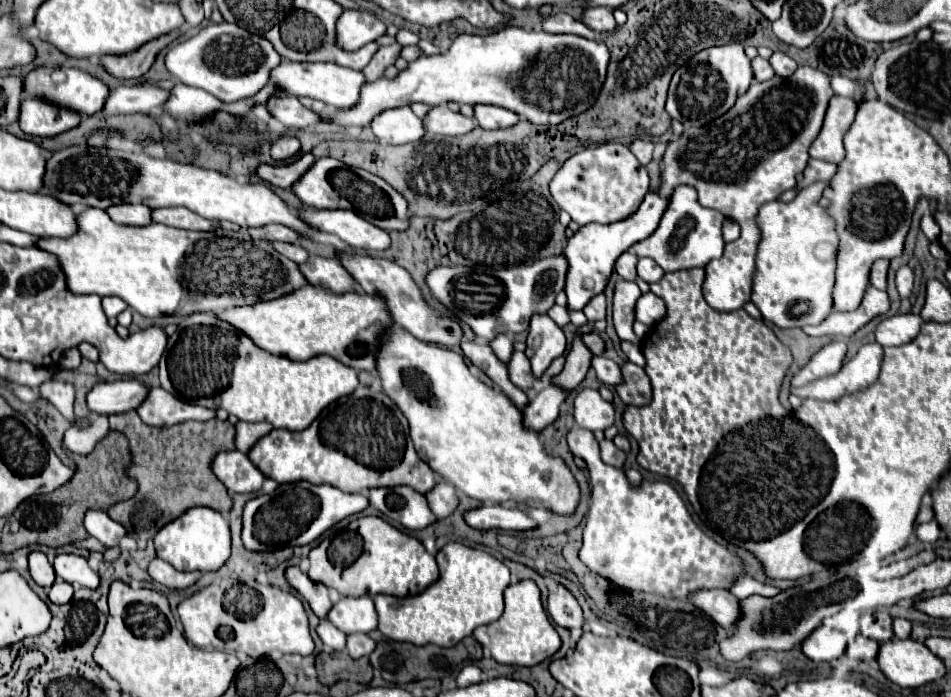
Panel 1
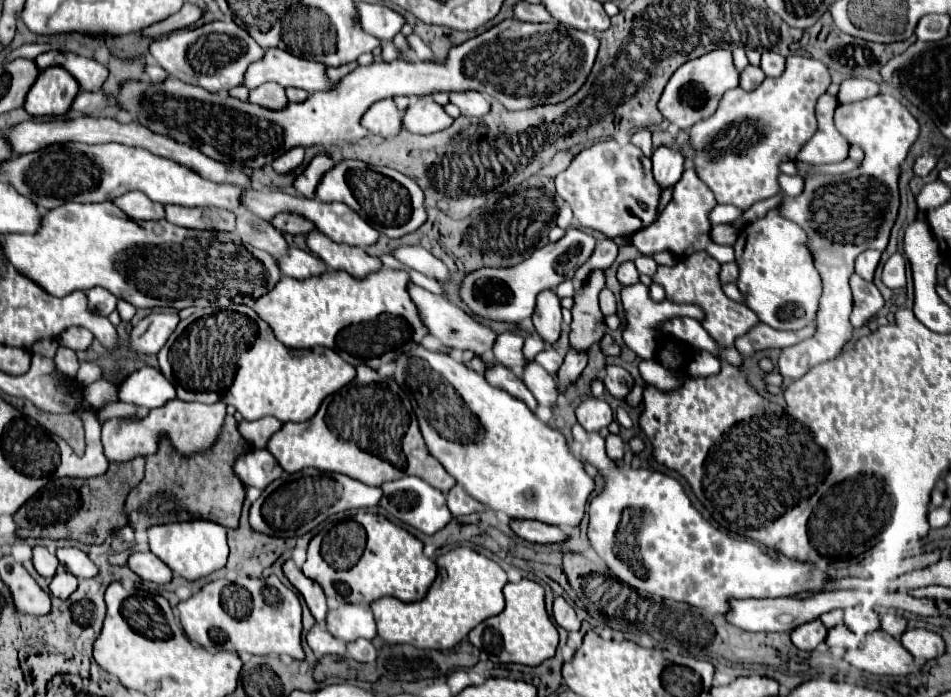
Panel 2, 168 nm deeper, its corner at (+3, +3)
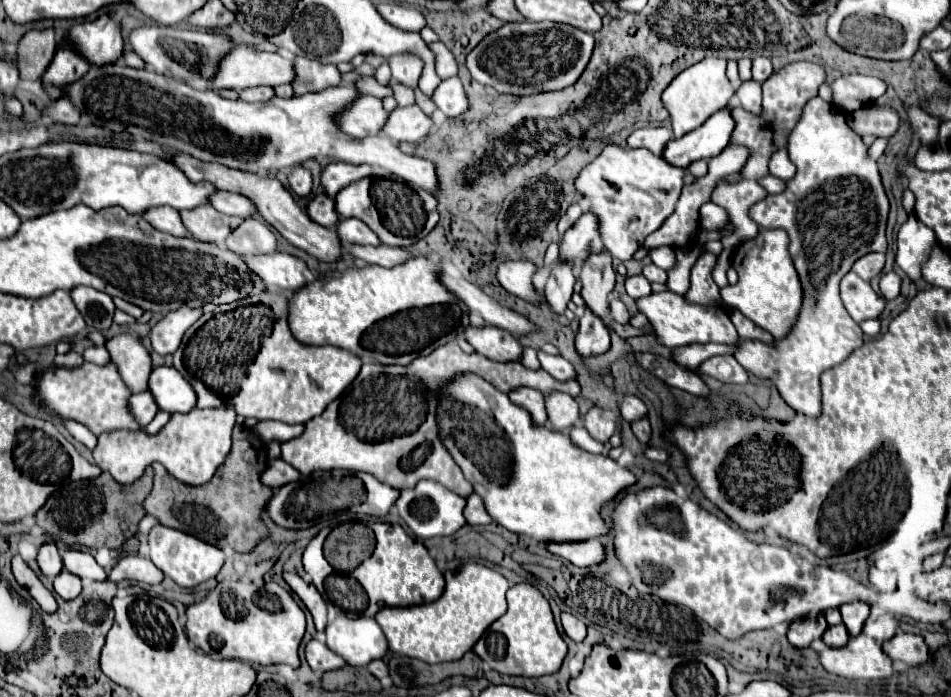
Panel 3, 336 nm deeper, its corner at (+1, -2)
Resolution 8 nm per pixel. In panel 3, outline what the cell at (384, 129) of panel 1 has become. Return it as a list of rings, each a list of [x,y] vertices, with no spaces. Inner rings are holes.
[[[359,96],[345,108],[345,112],[339,112],[339,118],[335,118],[339,130],[355,138],[379,134],[385,120],[387,112],[375,96]]]

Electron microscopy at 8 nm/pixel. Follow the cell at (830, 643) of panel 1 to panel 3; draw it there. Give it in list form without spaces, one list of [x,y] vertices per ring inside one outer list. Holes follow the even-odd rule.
[[[821,614],[811,616],[811,620],[801,618],[801,620],[797,620],[797,624],[795,624],[795,622],[789,624],[787,638],[789,638],[789,642],[791,642],[793,646],[797,646],[797,648],[807,648],[813,640],[821,638],[821,634],[824,634],[827,627],[827,621]],[[821,624],[825,624],[825,626],[821,628]]]

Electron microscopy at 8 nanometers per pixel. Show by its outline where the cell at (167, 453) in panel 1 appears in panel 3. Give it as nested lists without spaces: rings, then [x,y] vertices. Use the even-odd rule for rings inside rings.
[[[237,424],[233,430],[233,448],[223,464],[223,468],[219,468],[213,476],[211,482],[203,484],[203,486],[187,486],[179,480],[175,480],[161,464],[155,464],[155,484],[151,494],[145,500],[145,510],[147,514],[155,514],[159,518],[159,524],[187,532],[197,536],[199,540],[213,544],[221,550],[225,550],[227,546],[231,546],[235,552],[251,552],[261,540],[265,540],[269,536],[269,530],[261,518],[261,512],[267,506],[267,500],[271,500],[273,490],[263,486],[259,476],[263,472],[263,468],[267,468],[267,454],[261,450],[262,443],[252,435],[249,428]]]

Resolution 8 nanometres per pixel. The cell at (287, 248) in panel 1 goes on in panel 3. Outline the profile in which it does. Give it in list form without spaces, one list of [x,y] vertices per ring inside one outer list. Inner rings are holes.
[[[247,218],[231,232],[225,246],[237,254],[269,254],[275,252],[275,236],[261,220]]]

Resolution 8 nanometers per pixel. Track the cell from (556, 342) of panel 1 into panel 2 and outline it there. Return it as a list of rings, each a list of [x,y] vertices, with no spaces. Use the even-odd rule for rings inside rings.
[[[543,291],[537,297],[533,325],[545,345],[553,345],[561,333],[561,303],[555,291]]]

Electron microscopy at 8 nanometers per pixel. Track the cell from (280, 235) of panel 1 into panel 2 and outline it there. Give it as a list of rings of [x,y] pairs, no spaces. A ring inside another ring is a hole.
[[[281,213],[277,217],[273,217],[269,221],[277,231],[281,233],[291,233],[291,235],[307,235],[311,233],[315,227],[311,221],[299,217],[299,215],[289,215],[289,213]]]

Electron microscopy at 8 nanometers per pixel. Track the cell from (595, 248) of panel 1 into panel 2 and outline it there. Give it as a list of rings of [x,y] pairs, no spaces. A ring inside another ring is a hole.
[[[659,147],[653,153],[651,161],[653,161],[655,183],[663,191],[669,187],[675,187],[675,183],[681,179],[681,173],[683,173],[683,155],[669,147]]]

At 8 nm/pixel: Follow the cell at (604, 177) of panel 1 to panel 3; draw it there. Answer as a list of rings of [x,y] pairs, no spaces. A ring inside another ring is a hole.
[[[609,144],[583,168],[575,180],[575,188],[591,200],[589,210],[599,218],[605,250],[609,250],[613,258],[627,262],[643,248],[643,240],[673,214],[683,188],[683,176],[685,168],[669,164],[663,156],[655,156],[647,148],[631,150]]]

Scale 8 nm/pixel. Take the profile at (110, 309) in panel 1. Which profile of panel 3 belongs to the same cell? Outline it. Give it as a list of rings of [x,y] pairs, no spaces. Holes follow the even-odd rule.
[[[89,286],[73,288],[69,294],[71,294],[75,306],[79,308],[81,316],[85,318],[87,326],[95,326],[97,330],[105,330],[111,326],[115,304],[109,294],[89,288]]]

